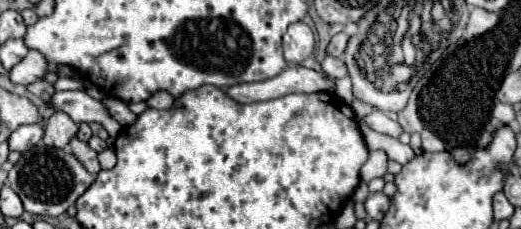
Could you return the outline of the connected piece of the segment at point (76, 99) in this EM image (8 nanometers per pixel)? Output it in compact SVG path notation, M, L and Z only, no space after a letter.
M85 90L83 92L57 92L51 102L53 108L67 112L77 124L81 122L97 122L101 124L111 138L115 138L121 130L121 124L107 112L101 100L91 98Z

